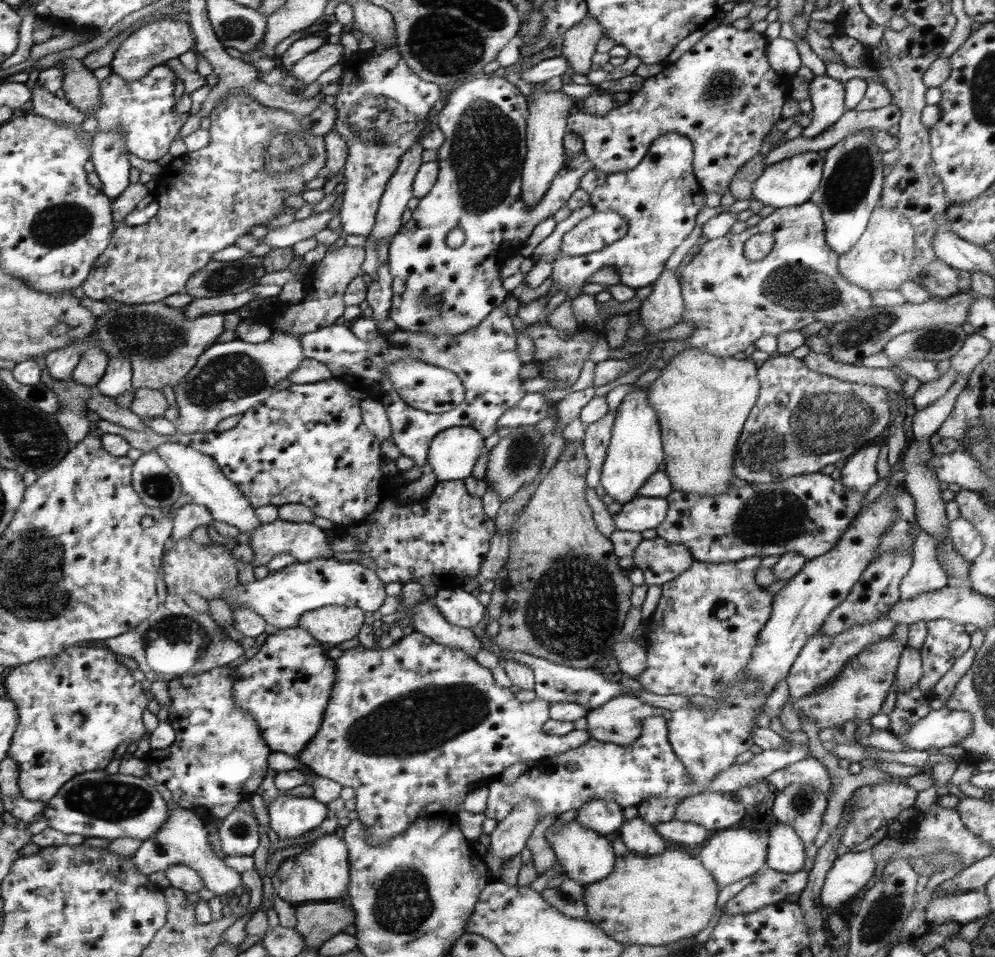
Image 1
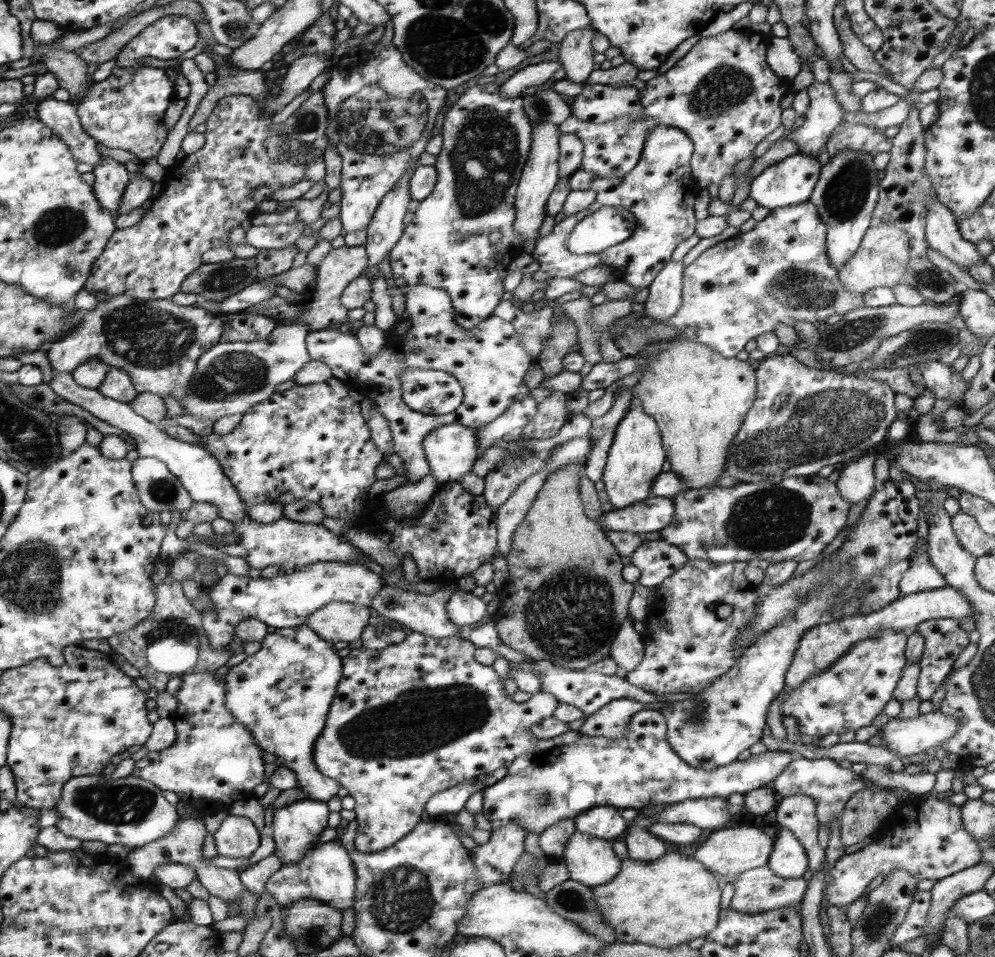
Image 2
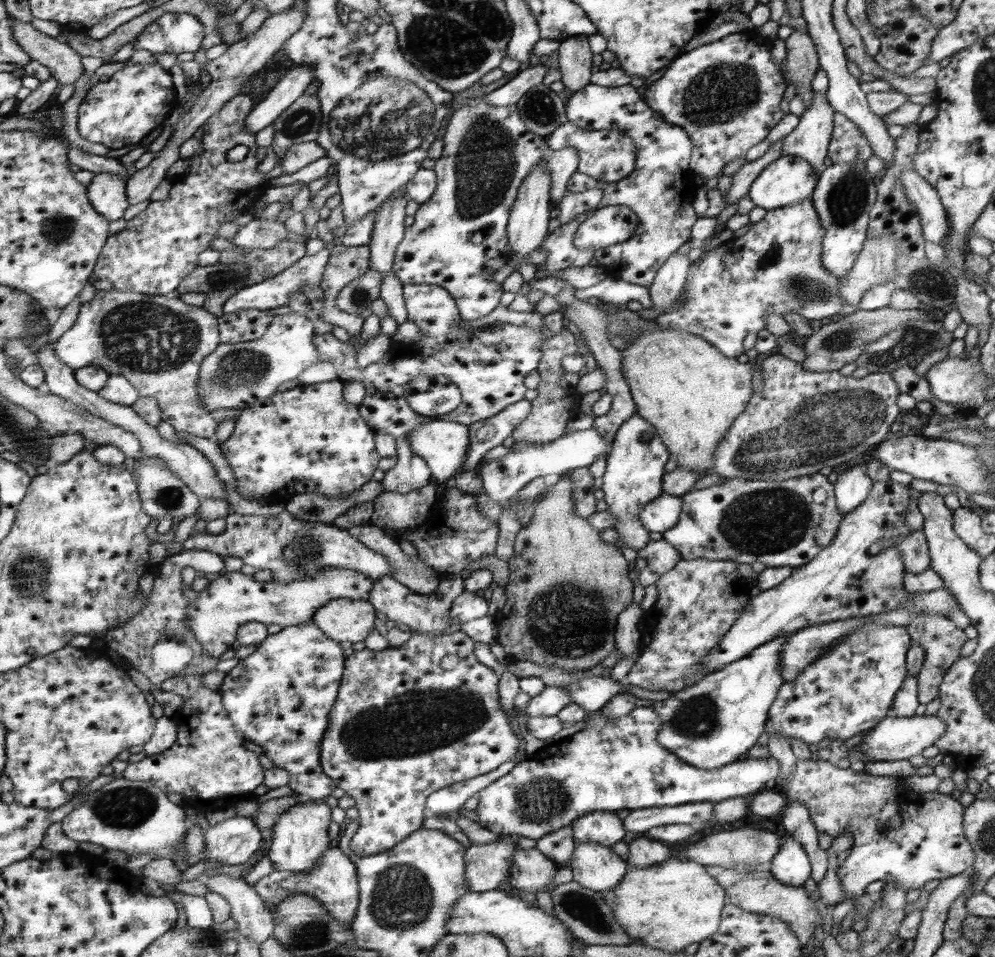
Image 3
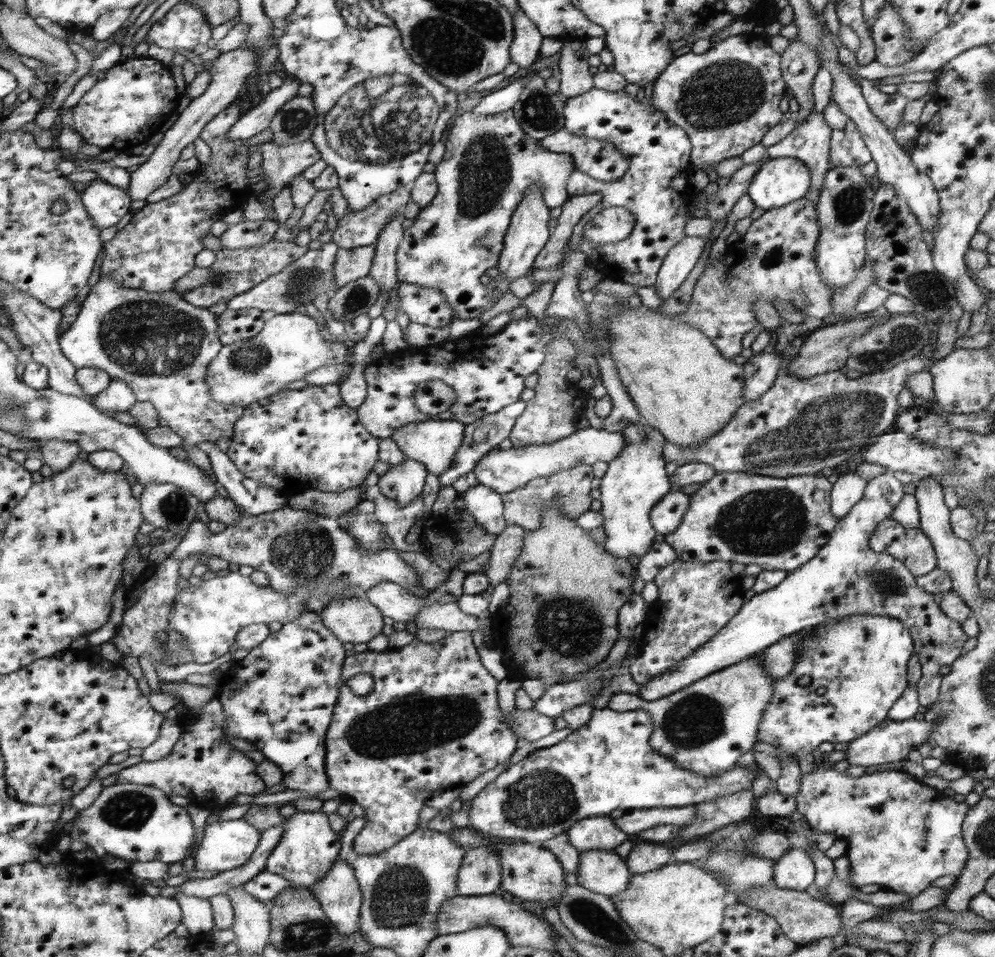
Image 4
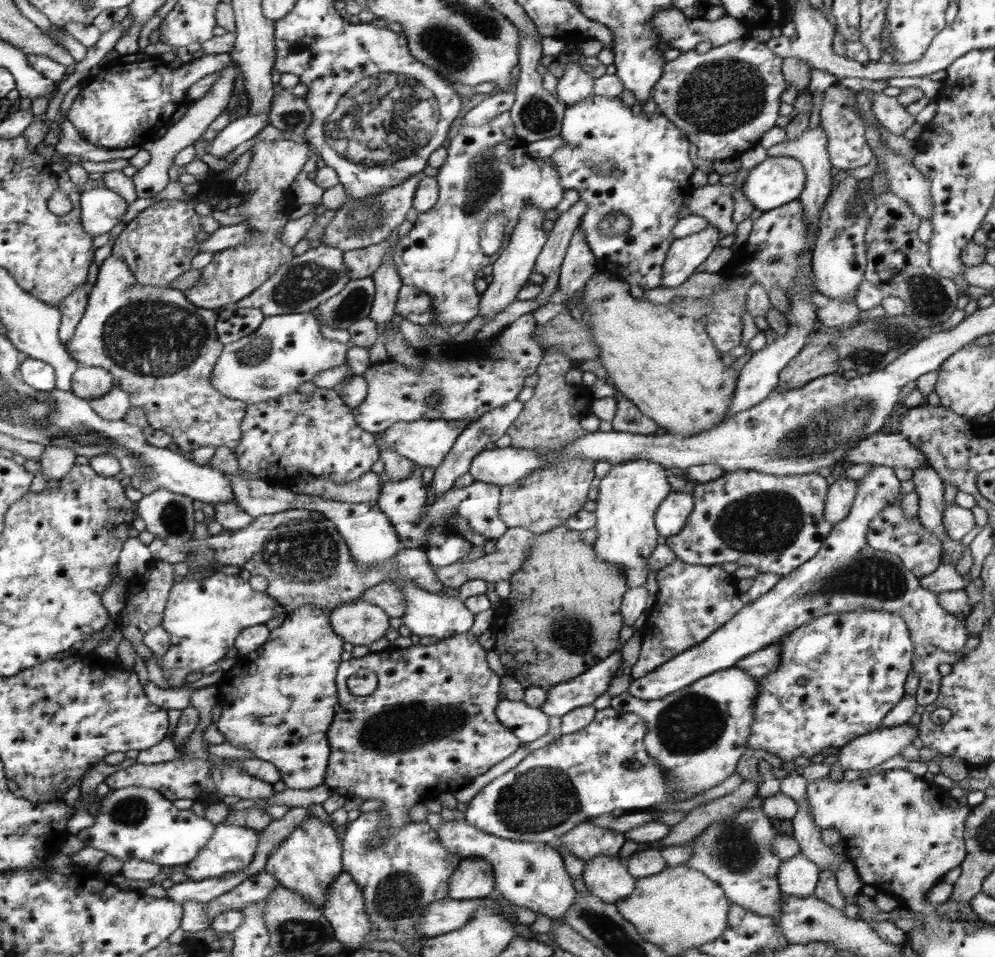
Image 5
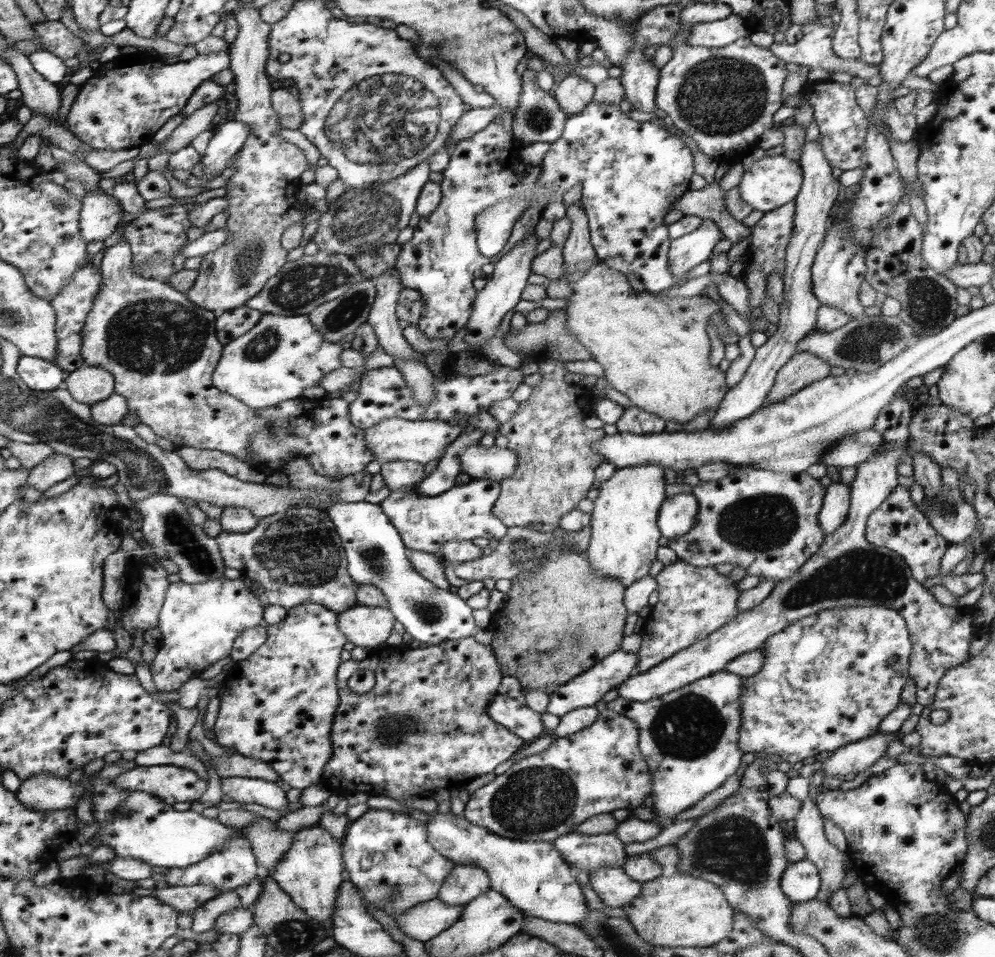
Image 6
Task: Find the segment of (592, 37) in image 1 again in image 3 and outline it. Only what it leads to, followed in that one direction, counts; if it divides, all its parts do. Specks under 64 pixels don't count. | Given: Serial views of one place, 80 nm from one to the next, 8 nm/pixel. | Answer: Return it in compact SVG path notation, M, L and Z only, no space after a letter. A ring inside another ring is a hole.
M574 35L565 37L559 44L559 69L562 73L561 81L567 92L582 90L591 83L592 56L588 35Z

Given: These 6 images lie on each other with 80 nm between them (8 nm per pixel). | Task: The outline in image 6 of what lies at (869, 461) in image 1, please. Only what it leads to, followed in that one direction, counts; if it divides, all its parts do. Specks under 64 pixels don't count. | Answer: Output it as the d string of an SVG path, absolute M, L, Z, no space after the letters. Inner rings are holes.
M834 482L828 486L818 520L825 536L845 523L850 503L850 486Z

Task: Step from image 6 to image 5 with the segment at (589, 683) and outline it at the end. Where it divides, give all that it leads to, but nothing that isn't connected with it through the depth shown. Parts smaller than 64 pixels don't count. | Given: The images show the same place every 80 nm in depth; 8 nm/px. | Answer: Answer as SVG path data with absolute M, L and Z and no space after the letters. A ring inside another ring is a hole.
M620 650L614 651L610 656L607 656L602 662L595 664L580 676L568 680L563 683L558 683L550 690L547 690L546 700L540 705L540 708L548 716L562 716L572 712L580 707L590 706L600 696L607 691L614 674L622 666L622 657Z

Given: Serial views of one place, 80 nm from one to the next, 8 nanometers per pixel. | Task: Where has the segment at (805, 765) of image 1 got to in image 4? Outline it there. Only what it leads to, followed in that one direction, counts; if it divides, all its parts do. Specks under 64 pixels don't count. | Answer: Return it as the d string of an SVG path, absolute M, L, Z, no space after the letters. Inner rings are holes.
M816 763L813 771L801 775L798 783L799 791L795 794L797 814L804 816L815 833L830 833L845 840L848 846L846 857L850 862L850 883L856 888L877 884L881 886L880 890L905 892L912 899L936 879L958 877L964 871L969 858L962 832L962 823L969 809L965 801L957 802L904 770L865 772L854 777L847 771L837 772L832 764L825 766Z

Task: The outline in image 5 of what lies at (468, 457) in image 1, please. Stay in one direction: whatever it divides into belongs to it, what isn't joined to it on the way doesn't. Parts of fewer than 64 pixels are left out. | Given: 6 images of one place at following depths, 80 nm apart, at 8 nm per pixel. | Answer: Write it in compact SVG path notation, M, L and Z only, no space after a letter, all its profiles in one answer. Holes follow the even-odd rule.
M420 420L415 422L396 423L391 428L386 429L380 435L374 435L380 444L381 449L391 448L398 454L405 456L423 468L433 468L436 470L445 462L446 455L453 450L453 444L457 442L457 437L461 436L465 428L472 421L450 422L448 420Z

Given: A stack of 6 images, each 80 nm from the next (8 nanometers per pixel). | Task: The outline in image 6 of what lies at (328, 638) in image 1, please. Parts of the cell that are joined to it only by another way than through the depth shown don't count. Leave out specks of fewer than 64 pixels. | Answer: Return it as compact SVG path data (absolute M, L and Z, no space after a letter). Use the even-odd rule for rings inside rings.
M358 604L339 612L337 619L342 633L352 644L369 648L373 652L386 644L396 622L396 617L386 607Z

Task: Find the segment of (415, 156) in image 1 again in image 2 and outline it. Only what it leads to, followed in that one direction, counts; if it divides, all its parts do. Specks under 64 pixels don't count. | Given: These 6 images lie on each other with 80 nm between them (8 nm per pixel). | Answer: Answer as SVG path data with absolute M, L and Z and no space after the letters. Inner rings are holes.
M414 165L411 169L408 169L400 179L398 179L398 182L390 189L390 192L388 192L385 198L381 200L380 206L373 215L373 220L371 220L368 228L368 242L363 245L363 247L368 250L370 266L377 266L384 257L390 254L390 251L401 239L405 227L404 216L406 216L406 212L409 211L408 202L411 200L409 191L410 179L412 178L416 167L417 166Z

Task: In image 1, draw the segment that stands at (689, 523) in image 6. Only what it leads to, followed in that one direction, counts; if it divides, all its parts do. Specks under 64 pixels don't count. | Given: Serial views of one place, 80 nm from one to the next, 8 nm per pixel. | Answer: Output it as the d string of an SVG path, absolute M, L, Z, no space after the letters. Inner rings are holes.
M634 498L615 514L614 522L618 530L644 532L656 528L664 520L667 510L668 502L664 498Z

